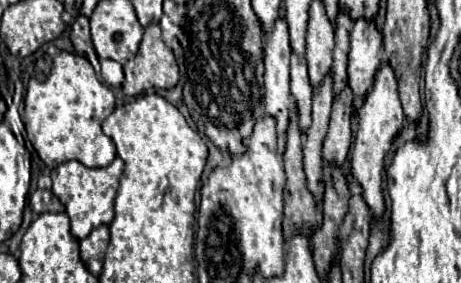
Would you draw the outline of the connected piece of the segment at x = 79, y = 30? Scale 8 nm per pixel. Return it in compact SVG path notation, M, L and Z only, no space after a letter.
M86 16L76 17L72 24L72 32L70 32L70 40L74 44L74 49L77 54L85 56L92 64L97 77L101 77L101 66L99 58L94 49L92 38L90 36L90 26L88 26L88 18Z

